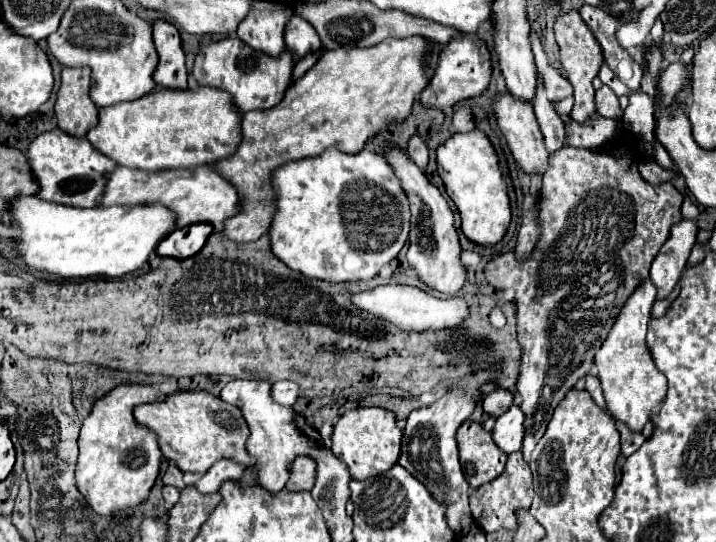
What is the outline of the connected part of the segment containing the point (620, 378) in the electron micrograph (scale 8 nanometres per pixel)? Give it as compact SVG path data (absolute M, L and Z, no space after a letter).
M646 278L642 286L626 300L622 314L618 314L618 322L614 322L614 330L610 330L606 342L596 354L596 366L600 372L600 382L604 390L604 398L608 410L634 432L642 432L644 424L650 422L650 416L656 414L662 406L662 398L666 396L666 376L656 368L652 354L646 346L646 328L650 320L650 310L656 300L656 286Z

